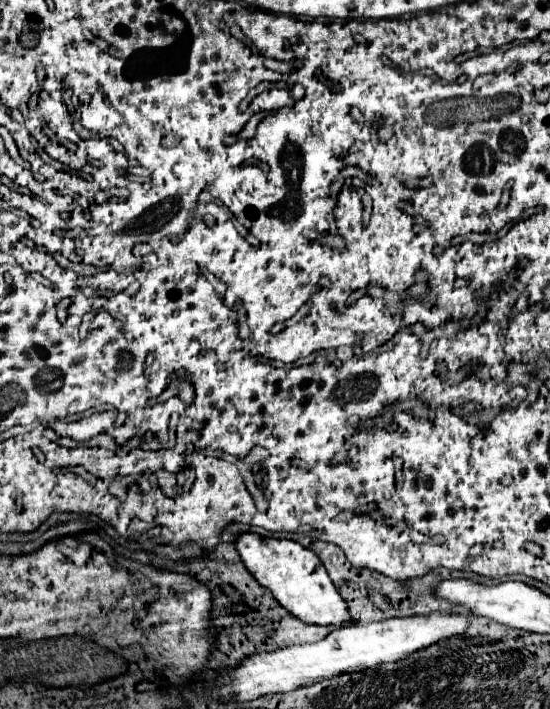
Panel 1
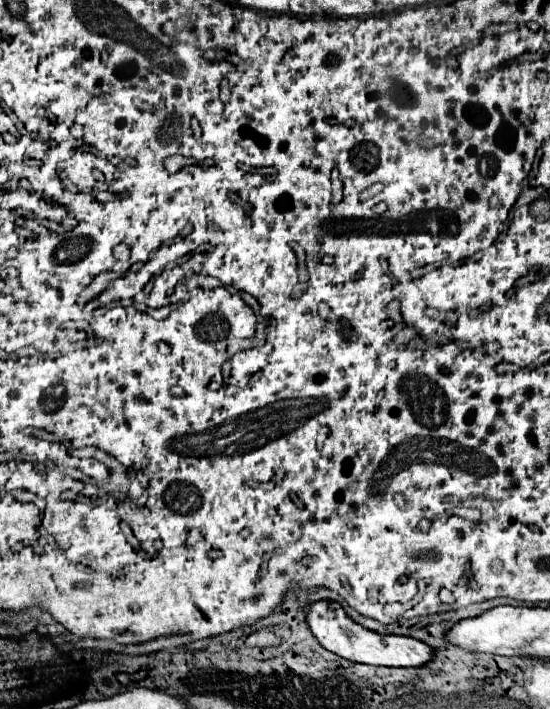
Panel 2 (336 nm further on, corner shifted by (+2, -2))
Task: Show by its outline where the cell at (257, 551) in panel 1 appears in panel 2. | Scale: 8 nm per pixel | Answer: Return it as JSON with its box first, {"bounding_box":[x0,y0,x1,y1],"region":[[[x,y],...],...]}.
{"bounding_box":[304,601,434,667],"region":[[[318,601],[306,607],[304,611],[306,611],[306,621],[316,639],[320,641],[320,645],[324,645],[328,651],[348,661],[366,665],[384,665],[384,667],[422,667],[434,657],[434,649],[420,639],[404,635],[380,635],[370,629],[364,629],[362,625],[354,623],[336,601]]]}

